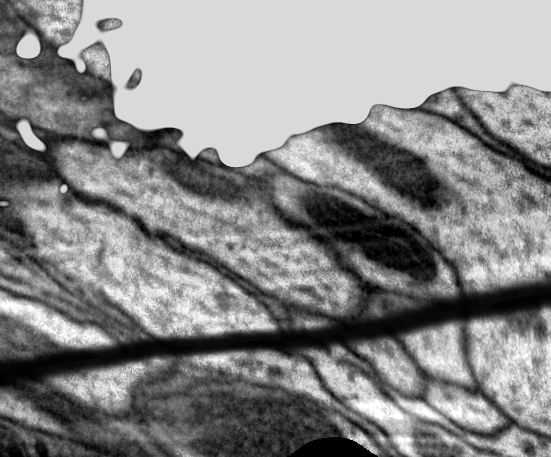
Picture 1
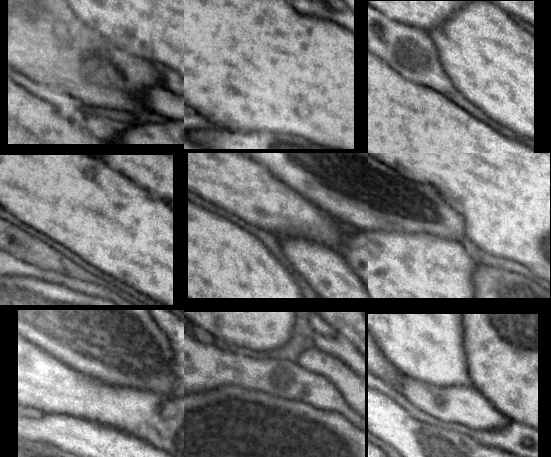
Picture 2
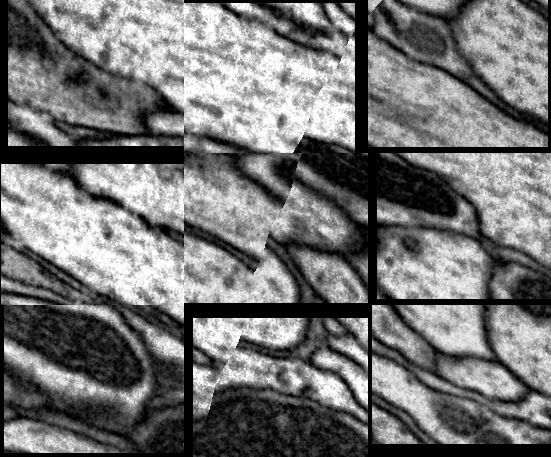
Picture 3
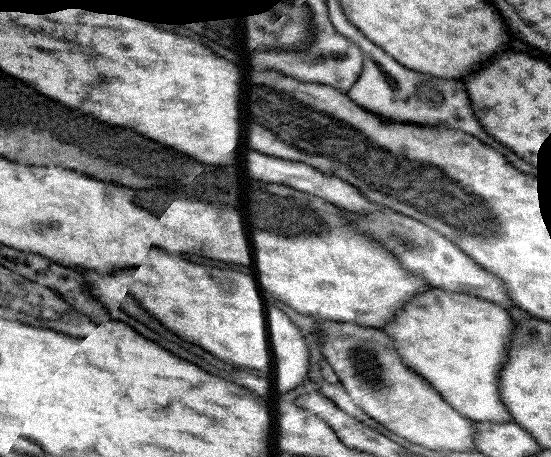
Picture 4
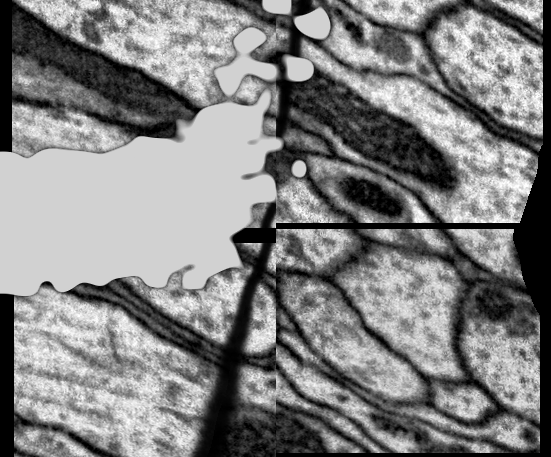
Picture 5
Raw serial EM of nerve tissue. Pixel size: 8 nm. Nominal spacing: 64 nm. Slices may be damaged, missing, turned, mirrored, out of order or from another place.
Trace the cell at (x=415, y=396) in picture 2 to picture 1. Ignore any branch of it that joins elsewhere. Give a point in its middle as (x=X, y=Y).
(x=471, y=411)

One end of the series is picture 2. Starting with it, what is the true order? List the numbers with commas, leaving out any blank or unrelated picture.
2, 3, 1, 5, 4

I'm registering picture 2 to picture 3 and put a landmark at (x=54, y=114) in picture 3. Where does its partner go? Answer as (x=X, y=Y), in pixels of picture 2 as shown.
(x=73, y=96)

